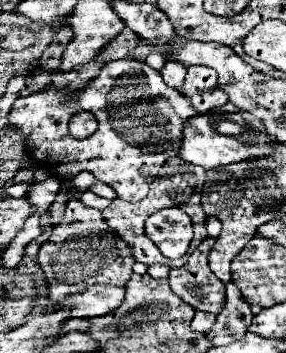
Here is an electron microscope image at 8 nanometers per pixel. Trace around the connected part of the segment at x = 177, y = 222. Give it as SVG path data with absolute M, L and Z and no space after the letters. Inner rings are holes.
M166 208L148 216L146 234L164 256L180 258L190 246L192 222L180 208Z

